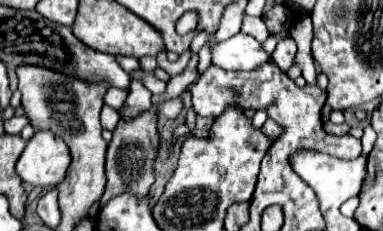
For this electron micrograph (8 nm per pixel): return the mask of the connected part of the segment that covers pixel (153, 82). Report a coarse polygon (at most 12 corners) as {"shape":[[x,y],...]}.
{"shape":[[132,72],[132,78],[142,78],[144,86],[152,94],[162,94],[166,82],[154,74]]}

